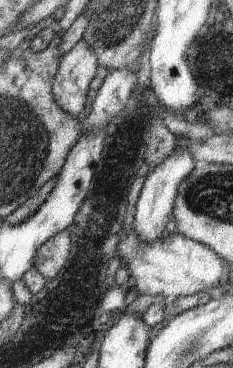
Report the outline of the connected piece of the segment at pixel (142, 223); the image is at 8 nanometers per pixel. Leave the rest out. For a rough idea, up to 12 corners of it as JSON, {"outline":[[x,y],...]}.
{"outline":[[175,151],[144,181],[132,229],[141,242],[162,236],[181,180],[194,159]]}

